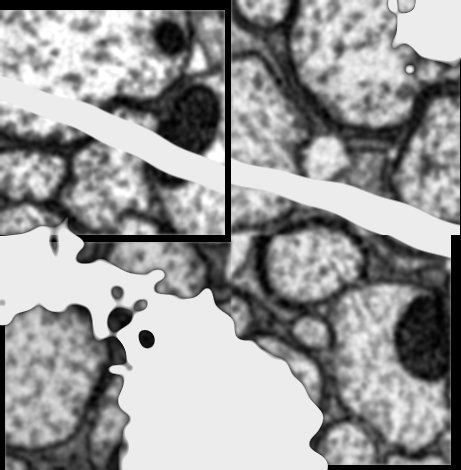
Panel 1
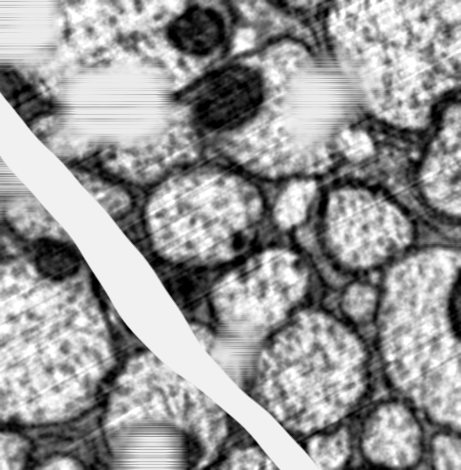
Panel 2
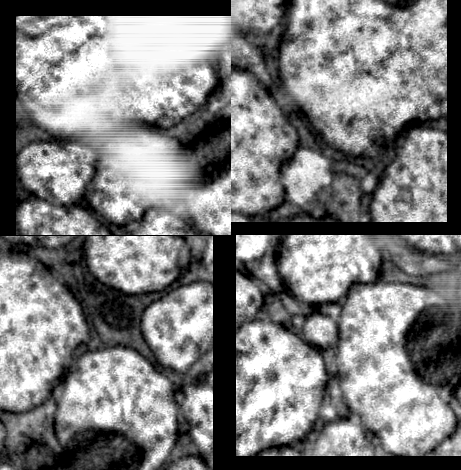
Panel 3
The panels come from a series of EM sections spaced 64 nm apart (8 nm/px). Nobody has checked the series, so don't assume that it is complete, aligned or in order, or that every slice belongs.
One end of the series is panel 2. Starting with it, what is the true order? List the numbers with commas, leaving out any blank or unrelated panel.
2, 1, 3

